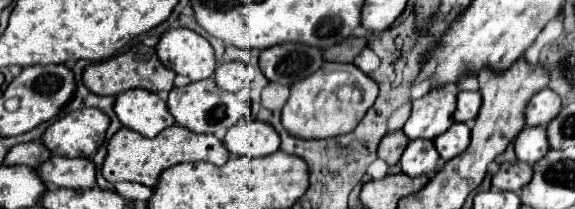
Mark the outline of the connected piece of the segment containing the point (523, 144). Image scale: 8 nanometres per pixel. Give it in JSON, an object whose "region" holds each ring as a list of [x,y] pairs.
{"region":[[[538,125],[538,127],[524,127],[516,141],[516,157],[528,165],[534,165],[536,161],[540,161],[546,153],[548,153],[548,141],[546,141],[546,127]]]}

